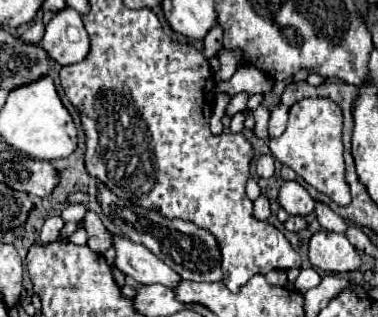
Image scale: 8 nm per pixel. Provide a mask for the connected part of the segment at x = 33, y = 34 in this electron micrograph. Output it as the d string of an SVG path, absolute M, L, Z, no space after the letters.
M37 19L23 35L21 35L21 41L31 41L31 43L39 43L43 39L43 33L45 33L45 23L41 19Z

